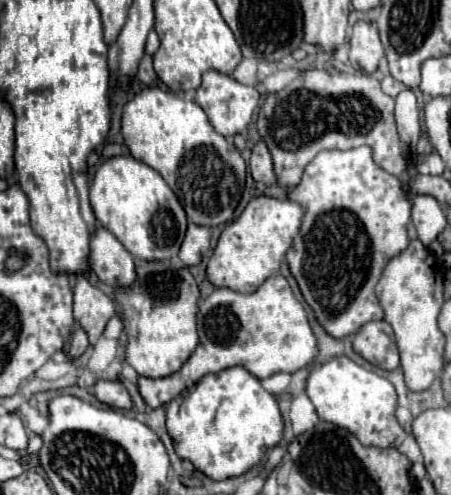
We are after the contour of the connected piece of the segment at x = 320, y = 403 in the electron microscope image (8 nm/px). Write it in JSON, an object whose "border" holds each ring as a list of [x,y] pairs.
{"border":[[[347,355],[333,357],[311,369],[307,379],[307,395],[315,405],[319,419],[349,429],[349,433],[353,433],[363,445],[399,447],[407,435],[393,415],[397,407],[395,387],[377,373],[353,363]]]}

